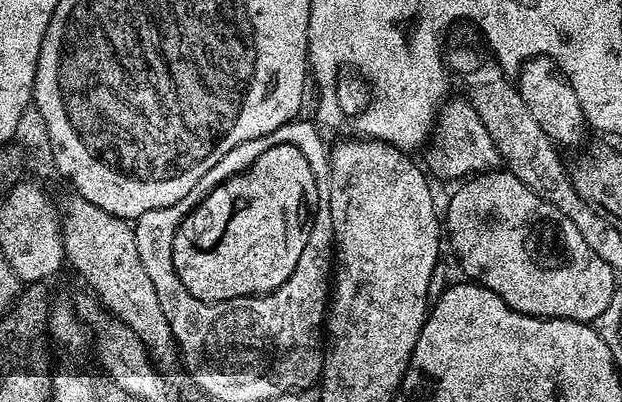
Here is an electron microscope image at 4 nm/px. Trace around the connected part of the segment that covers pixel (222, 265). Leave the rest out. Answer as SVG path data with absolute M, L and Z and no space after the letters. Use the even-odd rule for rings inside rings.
M273 145L273 149L265 149L261 153L261 157L257 157L257 161L253 161L253 165L248 171L244 171L243 174L237 175L233 179L235 187L253 189L253 207L249 207L249 203L247 203L237 215L233 215L231 221L227 221L223 241L213 239L213 237L207 239L207 225L209 227L223 225L225 204L227 201L229 203L235 203L235 201L231 201L231 195L225 197L220 188L209 197L205 197L199 207L187 214L185 233L175 233L173 237L173 241L177 241L177 247L181 247L181 251L189 251L189 255L185 253L183 257L191 257L191 261L197 263L193 267L175 267L183 288L195 299L206 303L216 303L246 295L252 297L267 295L270 291L275 291L289 277L289 273L293 273L293 268L297 265L298 258L301 257L301 249L305 249L309 222L307 223L306 217L303 216L303 206L307 203L307 183L311 182L309 161L305 161L305 153L301 153L301 149L297 149L293 145ZM219 198L223 199L223 205L218 205Z

